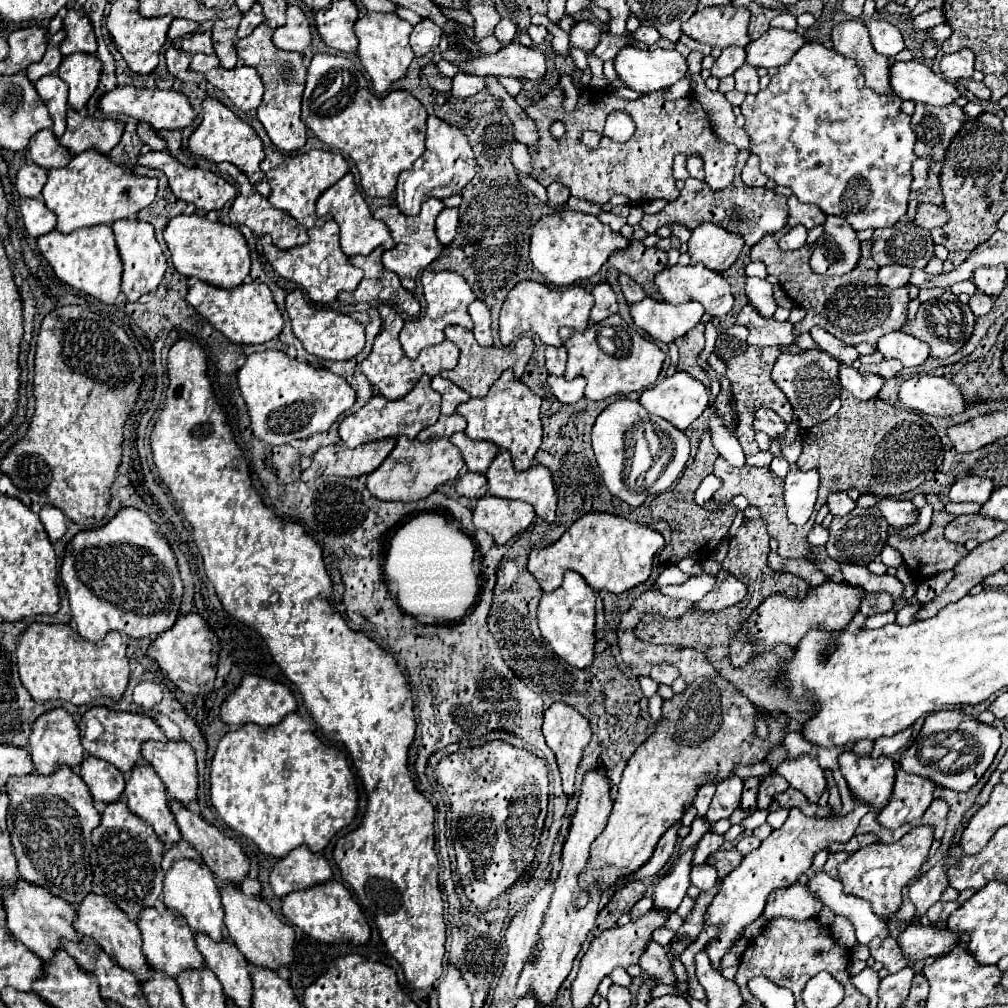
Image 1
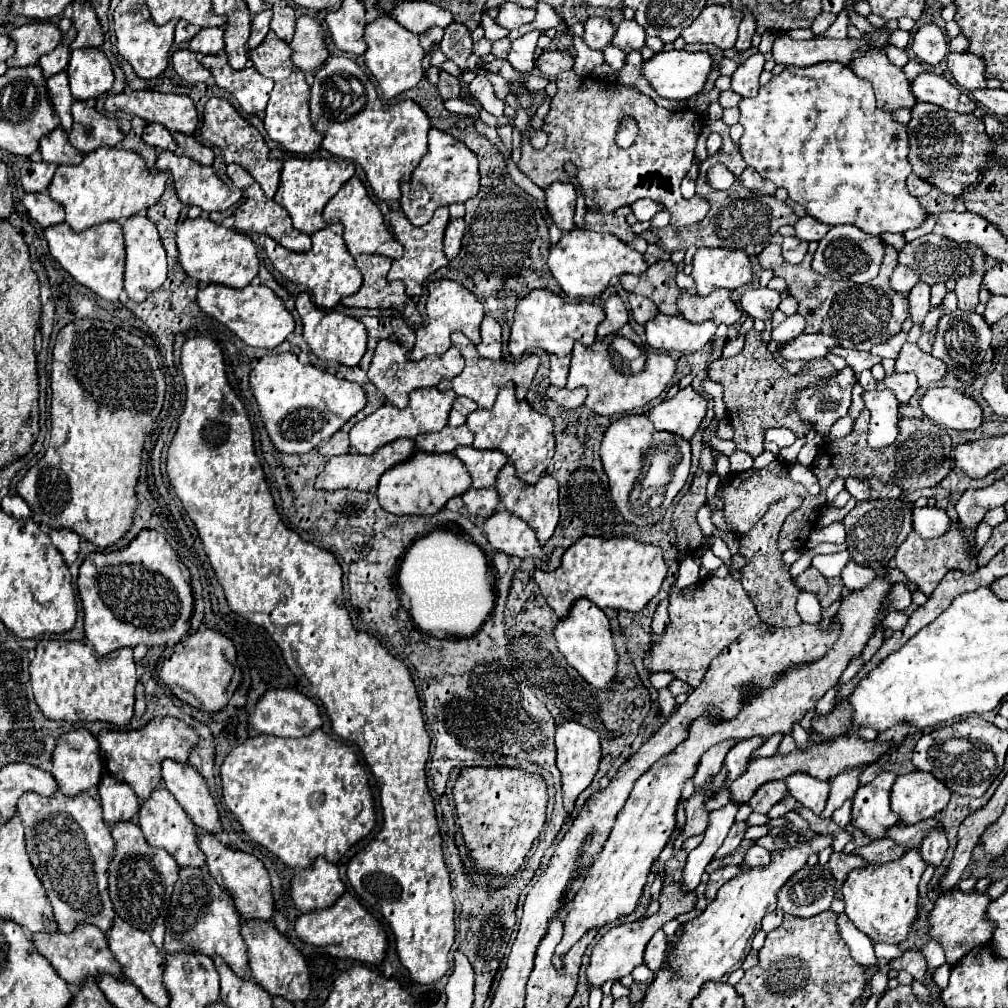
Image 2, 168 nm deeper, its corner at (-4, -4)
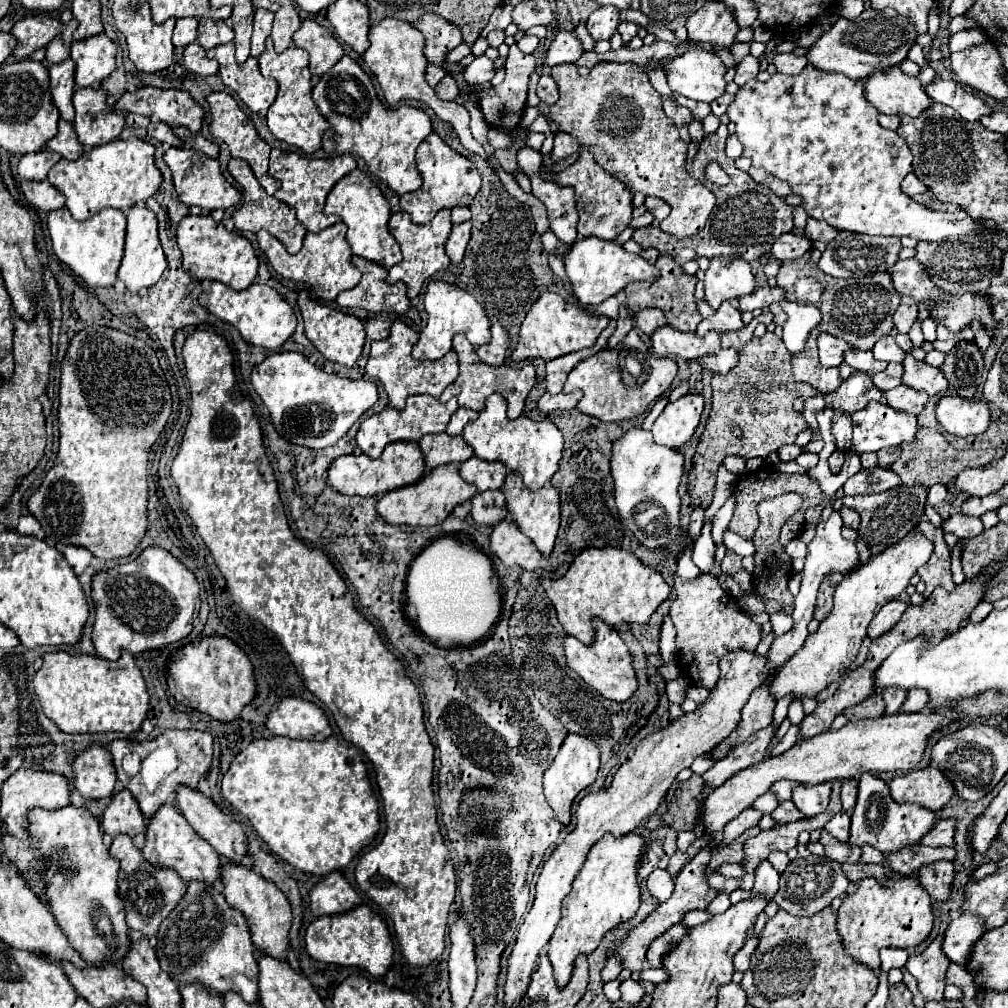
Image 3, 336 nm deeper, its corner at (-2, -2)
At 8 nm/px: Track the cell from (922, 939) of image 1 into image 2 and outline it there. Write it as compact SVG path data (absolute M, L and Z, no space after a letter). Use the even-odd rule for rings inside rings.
M953 888L951 892L945 892L939 896L939 900L935 902L935 908L931 910L929 922L931 922L931 938L941 940L941 944L945 946L945 954L947 954L947 964L957 964L971 948L981 946L981 944L989 944L995 924L989 920L987 916L987 906L991 904L991 896L987 896L985 892L961 892L959 888Z

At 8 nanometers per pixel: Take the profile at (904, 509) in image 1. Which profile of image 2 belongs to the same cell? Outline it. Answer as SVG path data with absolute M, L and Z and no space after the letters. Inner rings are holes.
M913 508L913 528L923 538L939 538L951 528L951 518L941 508Z

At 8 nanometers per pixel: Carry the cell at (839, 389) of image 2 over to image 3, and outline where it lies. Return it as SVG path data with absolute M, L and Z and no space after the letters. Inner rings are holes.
M855 372L847 380L843 380L841 388L833 394L825 396L827 406L833 410L841 410L847 414L853 414L855 410L861 410L867 402L879 400L885 402L885 394L879 392L873 384L869 374L865 372Z

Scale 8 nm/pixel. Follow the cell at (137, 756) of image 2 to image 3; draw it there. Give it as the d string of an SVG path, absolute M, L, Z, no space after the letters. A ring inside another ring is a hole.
M165 730L161 736L153 740L113 740L109 746L109 752L113 756L113 766L117 770L117 778L123 784L123 788L131 790L133 796L139 802L139 808L143 816L155 814L157 806L161 804L175 804L175 790L179 784L187 784L197 788L197 782L203 774L207 774L211 766L211 754L213 754L213 736L209 732L201 730ZM135 756L139 758L139 772L129 774L125 768L125 758Z

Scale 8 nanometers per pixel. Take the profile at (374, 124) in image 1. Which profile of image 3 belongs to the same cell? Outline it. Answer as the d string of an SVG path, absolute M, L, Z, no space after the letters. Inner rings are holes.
M343 56L319 78L313 88L313 102L321 116L331 124L323 134L323 150L327 154L351 154L363 158L369 172L385 182L397 196L421 186L421 176L415 168L415 150L431 132L431 120L421 108L383 106L369 74L349 56Z

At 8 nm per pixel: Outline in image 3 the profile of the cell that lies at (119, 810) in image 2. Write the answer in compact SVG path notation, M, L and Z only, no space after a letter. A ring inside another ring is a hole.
M121 790L111 796L111 802L107 804L101 818L101 828L109 836L117 834L135 836L139 832L145 832L145 818L129 790Z

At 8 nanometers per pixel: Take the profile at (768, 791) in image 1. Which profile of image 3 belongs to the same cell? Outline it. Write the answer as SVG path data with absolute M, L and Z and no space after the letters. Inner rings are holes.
M789 800L789 802L781 802L781 804L773 810L771 816L775 818L775 822L781 822L781 824L795 822L795 820L801 820L801 818L803 818L803 814L797 810L797 806L795 806L791 800Z

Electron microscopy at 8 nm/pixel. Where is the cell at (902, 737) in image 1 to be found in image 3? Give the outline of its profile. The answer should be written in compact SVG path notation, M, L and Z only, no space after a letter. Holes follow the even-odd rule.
M849 778L849 780L841 780L841 802L843 802L843 810L851 814L855 800L857 800L857 778Z

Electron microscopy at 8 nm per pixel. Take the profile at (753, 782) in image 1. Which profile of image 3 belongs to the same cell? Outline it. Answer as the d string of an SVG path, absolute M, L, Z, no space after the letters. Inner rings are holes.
M781 780L781 782L777 782L777 784L771 786L771 792L777 794L777 800L779 800L779 802L785 802L785 800L791 800L791 788L793 788L793 786L795 786L795 784L789 782L789 780Z

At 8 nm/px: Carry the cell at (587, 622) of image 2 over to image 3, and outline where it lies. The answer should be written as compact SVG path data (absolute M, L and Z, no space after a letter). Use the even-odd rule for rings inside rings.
M593 618L593 628L595 628L595 638L591 644L583 644L573 636L565 636L563 638L563 648L565 648L565 658L567 664L597 692L601 692L601 696L609 698L609 700L617 700L617 702L625 702L627 698L633 696L635 688L637 688L637 680L635 680L635 672L631 666L631 654L625 646L625 642L621 640L621 636L615 632L613 626L601 622L601 618Z

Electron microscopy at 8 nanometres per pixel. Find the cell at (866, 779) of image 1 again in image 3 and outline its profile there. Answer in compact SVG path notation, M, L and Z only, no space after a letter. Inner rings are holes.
M863 774L859 778L859 796L857 806L851 816L851 846L871 844L877 850L897 850L901 846L917 844L923 834L927 834L935 824L935 814L921 808L921 806L905 806L897 804L889 796L889 784L873 774Z

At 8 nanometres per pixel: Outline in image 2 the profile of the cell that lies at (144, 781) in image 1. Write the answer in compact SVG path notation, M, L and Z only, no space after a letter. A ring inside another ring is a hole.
M159 786L157 790L153 790L151 798L141 804L139 826L141 826L147 842L153 848L167 850L181 868L187 868L187 866L189 868L201 868L201 866L205 866L205 856L203 856L199 844L197 844L197 826L189 820L189 816L185 814L185 810L179 806L179 802L173 798L173 794L169 790Z

